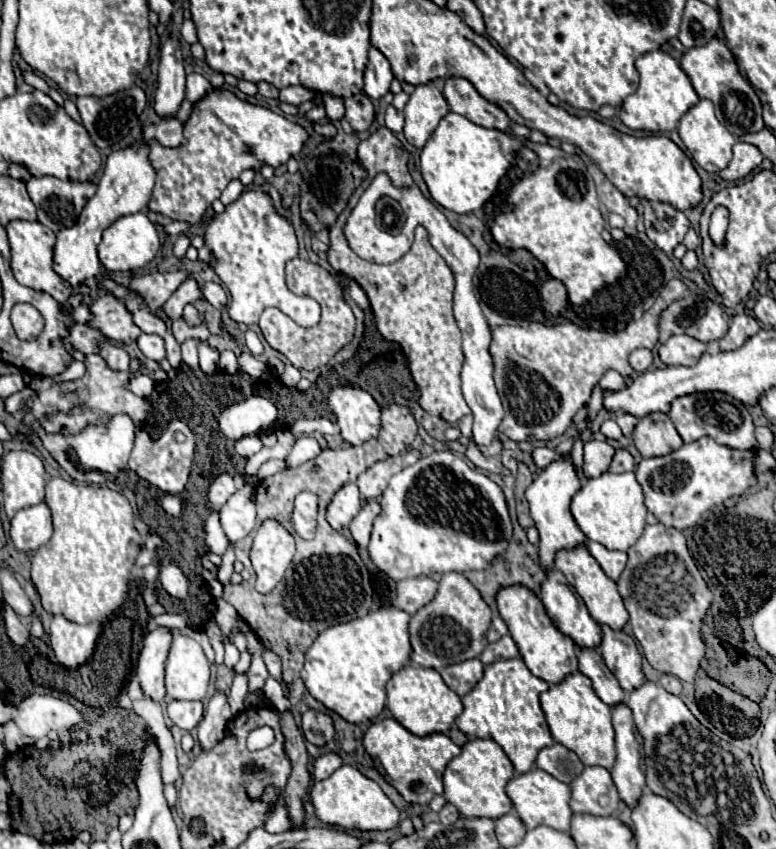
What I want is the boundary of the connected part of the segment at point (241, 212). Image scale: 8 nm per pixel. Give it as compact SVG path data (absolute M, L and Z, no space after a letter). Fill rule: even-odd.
M245 190L233 204L229 204L225 208L225 212L215 214L213 220L209 222L209 226L205 230L205 246L201 248L199 262L209 264L215 270L215 274L221 278L223 286L229 290L229 294L231 294L229 318L231 320L251 326L251 324L259 322L259 316L265 308L277 306L281 312L285 312L297 324L303 327L315 326L321 316L319 304L315 300L305 300L305 298L291 294L285 284L285 264L295 256L297 256L297 238L295 238L295 230L293 230L293 224L289 222L289 218L281 216L275 210L273 198L267 192Z

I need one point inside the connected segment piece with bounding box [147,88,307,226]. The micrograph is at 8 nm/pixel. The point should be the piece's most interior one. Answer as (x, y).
(224, 135)

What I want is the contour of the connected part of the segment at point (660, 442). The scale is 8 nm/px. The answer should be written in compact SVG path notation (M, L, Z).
M653 412L643 416L633 430L633 444L643 458L665 456L681 448L681 438L671 426L671 418L663 412Z

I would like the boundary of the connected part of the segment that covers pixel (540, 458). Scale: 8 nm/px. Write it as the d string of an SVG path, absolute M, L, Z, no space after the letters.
M539 446L539 448L533 450L533 460L535 460L537 468L547 468L551 462L561 460L561 458L563 458L563 454L559 454L555 450L549 450L547 446Z

